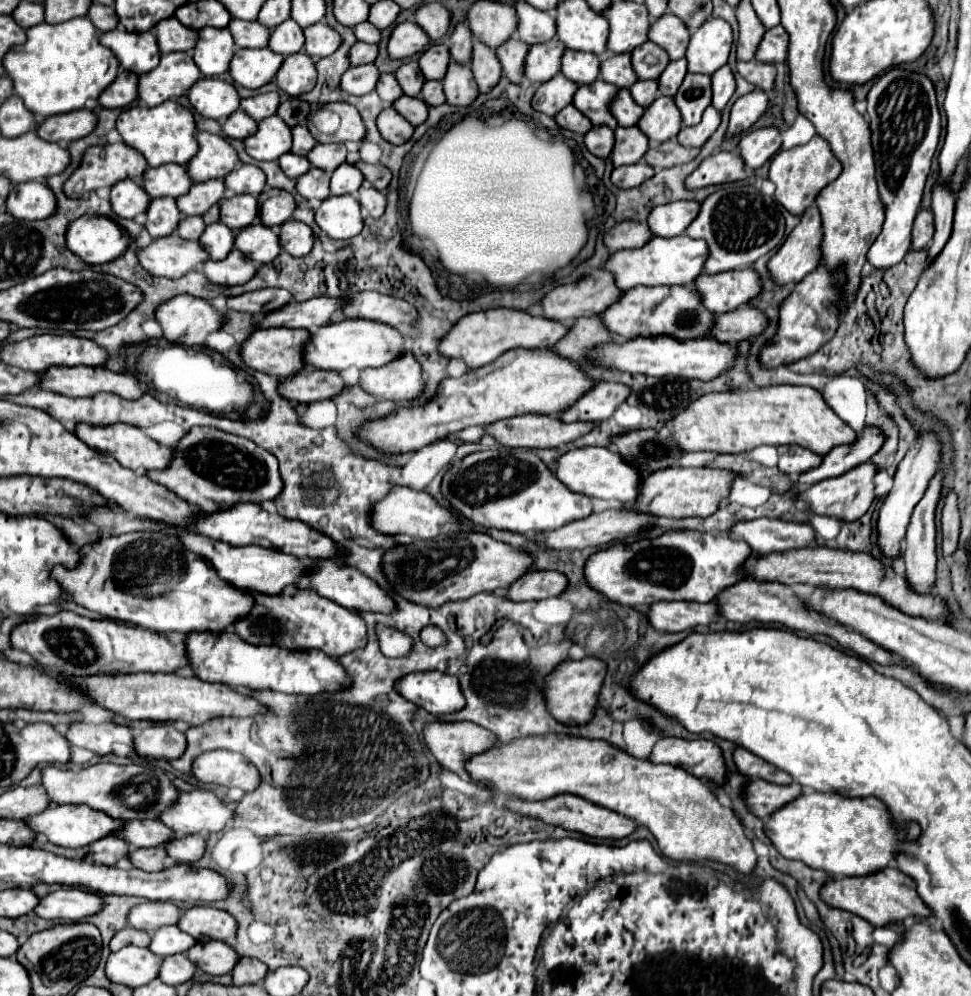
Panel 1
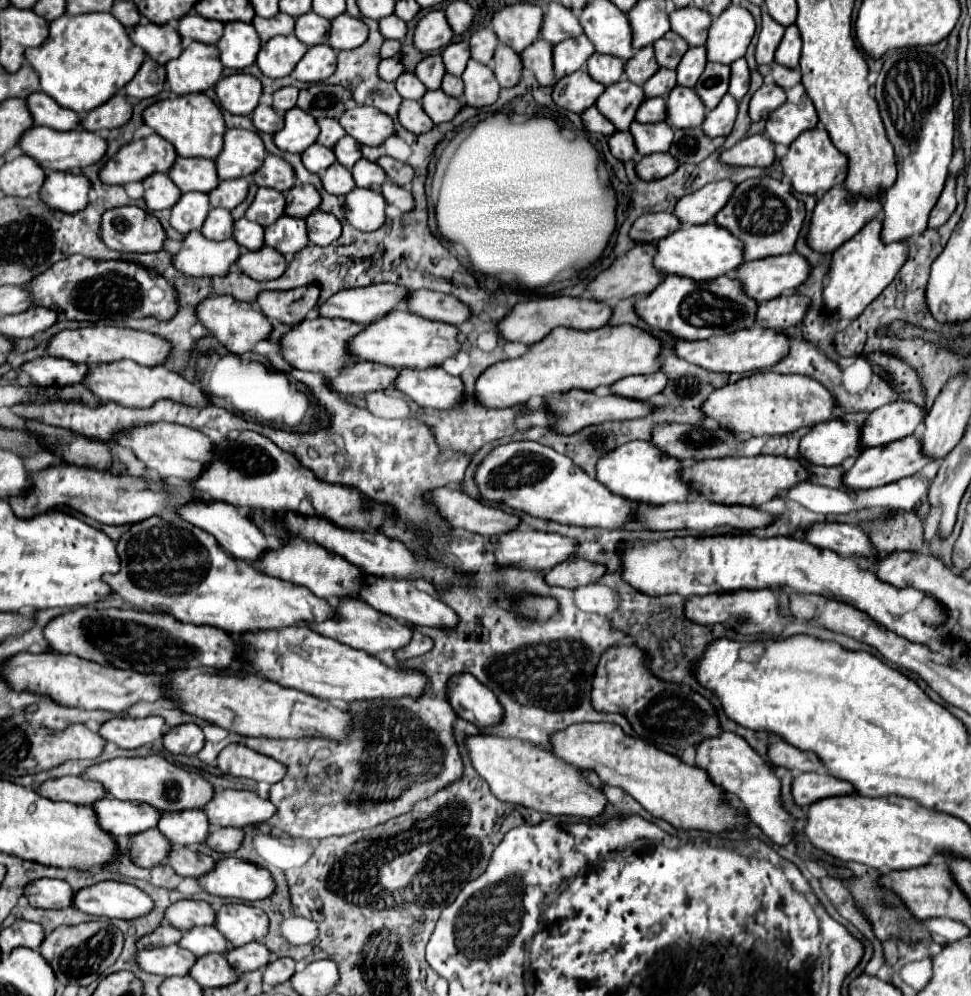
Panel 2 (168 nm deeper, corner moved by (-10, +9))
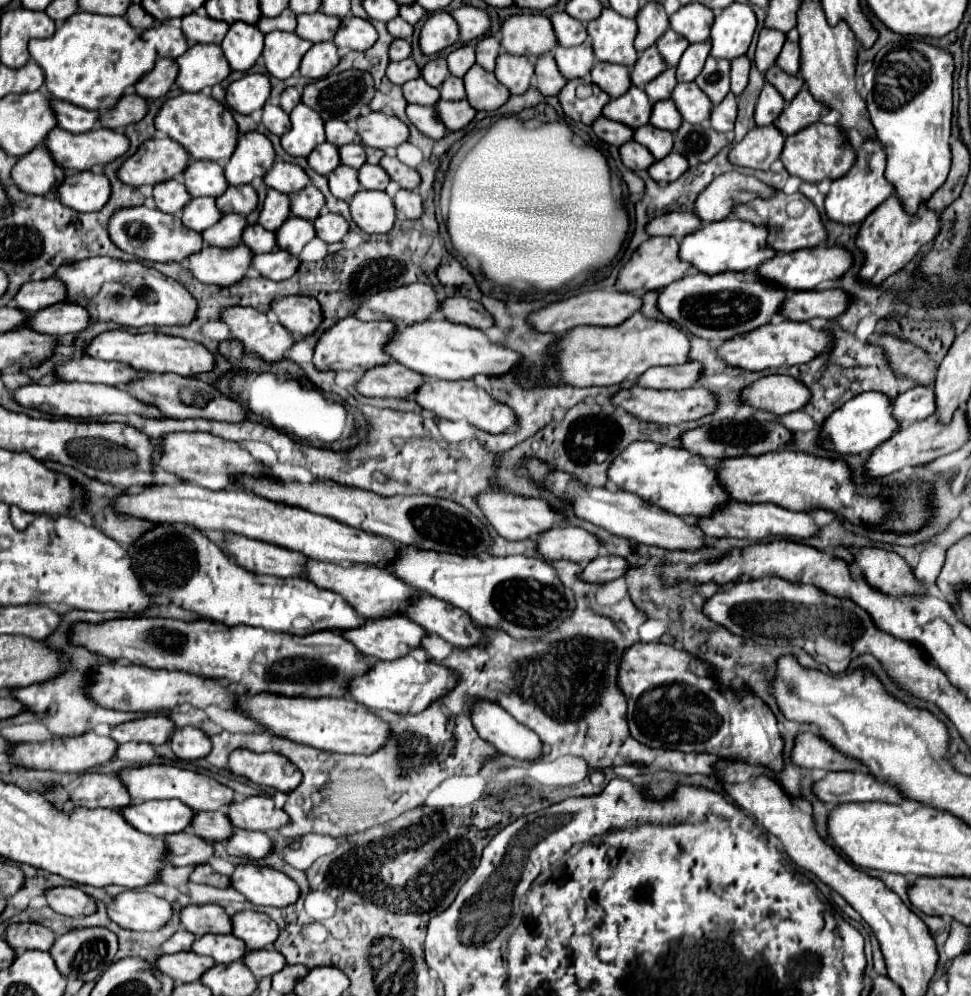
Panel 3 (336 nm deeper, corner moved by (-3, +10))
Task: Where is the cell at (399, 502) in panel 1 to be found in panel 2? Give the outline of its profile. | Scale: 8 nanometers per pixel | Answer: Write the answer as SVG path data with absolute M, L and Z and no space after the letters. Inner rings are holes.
M435 489L429 495L429 499L437 505L441 517L451 527L461 527L489 539L497 539L501 533L509 533L509 529L517 529L521 523L521 519L515 513L487 505L459 489Z

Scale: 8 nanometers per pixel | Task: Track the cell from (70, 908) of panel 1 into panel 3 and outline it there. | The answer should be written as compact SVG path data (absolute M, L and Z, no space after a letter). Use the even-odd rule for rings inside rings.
M126 890L114 896L112 902L106 904L106 910L108 918L118 926L130 930L148 930L148 932L164 926L172 914L172 908L166 900L136 890Z

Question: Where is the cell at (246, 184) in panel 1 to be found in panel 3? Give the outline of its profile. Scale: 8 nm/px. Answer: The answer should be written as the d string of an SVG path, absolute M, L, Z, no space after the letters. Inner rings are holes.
M276 160L274 166L264 174L264 184L282 194L292 194L310 184L310 180L300 166Z

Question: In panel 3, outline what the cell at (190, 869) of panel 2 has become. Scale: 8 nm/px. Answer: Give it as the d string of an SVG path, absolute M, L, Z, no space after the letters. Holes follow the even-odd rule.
M198 864L198 866L194 866L192 874L190 874L190 880L196 882L196 884L210 884L210 886L220 886L220 888L230 886L228 876L218 874L210 864Z

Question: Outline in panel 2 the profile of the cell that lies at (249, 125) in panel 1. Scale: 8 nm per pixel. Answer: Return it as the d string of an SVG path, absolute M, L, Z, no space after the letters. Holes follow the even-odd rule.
M259 105L255 111L253 111L253 115L251 115L251 119L253 119L253 123L255 123L255 127L259 129L259 131L265 131L265 133L275 133L277 129L281 129L281 125L283 125L283 115L281 113L277 113L273 107L269 107L269 105Z

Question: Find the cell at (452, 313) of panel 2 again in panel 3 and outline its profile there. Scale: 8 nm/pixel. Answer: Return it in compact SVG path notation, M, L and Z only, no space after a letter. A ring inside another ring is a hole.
M448 296L440 300L440 312L446 320L456 324L466 324L480 330L486 330L492 326L492 316L486 312L486 308L480 302L470 298Z

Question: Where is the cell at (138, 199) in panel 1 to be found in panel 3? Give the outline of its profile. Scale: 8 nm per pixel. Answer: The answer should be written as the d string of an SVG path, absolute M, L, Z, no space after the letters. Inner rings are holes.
M178 178L166 180L162 184L154 184L154 202L156 208L166 214L176 214L184 208L184 204L190 200L190 194L186 192L184 184Z

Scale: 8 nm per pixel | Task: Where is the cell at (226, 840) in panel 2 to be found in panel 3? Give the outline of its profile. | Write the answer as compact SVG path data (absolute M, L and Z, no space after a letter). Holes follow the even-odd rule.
M234 828L232 836L226 840L226 846L228 846L228 854L232 854L232 856L260 860L260 858L268 856L272 840L264 832Z

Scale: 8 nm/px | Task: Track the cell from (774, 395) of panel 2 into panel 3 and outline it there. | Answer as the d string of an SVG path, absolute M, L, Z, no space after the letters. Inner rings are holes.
M784 374L762 376L758 382L750 384L750 388L746 386L740 392L742 404L768 412L776 418L782 418L794 410L802 410L810 400L812 394L806 384Z

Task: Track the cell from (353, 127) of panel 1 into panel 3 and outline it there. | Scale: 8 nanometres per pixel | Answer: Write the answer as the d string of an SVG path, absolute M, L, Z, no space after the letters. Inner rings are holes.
M370 110L368 114L358 116L356 124L358 124L356 132L360 142L370 148L390 150L406 142L408 138L408 126L400 122L396 116L388 116L384 112Z

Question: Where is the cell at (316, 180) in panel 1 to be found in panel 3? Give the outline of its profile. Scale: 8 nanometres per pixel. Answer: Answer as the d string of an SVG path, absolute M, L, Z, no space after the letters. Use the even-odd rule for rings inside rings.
M340 164L338 168L334 168L334 170L328 174L328 186L330 186L330 192L332 192L336 198L348 202L348 200L360 190L358 174L356 174L356 170L346 168L344 164Z

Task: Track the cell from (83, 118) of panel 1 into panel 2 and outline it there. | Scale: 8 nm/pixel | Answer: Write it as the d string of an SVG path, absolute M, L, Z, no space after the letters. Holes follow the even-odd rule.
M115 95L105 105L87 113L81 119L81 127L95 133L109 131L109 129L123 127L131 119L131 115L133 115L133 103L129 103L125 95Z

